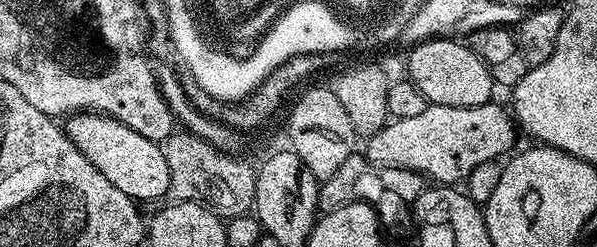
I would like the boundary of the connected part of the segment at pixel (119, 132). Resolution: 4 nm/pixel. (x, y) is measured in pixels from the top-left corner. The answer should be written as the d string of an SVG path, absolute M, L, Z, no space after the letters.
M75 113L65 120L66 136L74 142L76 149L120 189L120 193L128 193L135 201L142 199L162 199L170 184L170 170L166 160L166 152L155 140L136 133L128 125L111 119L108 115L97 113Z

